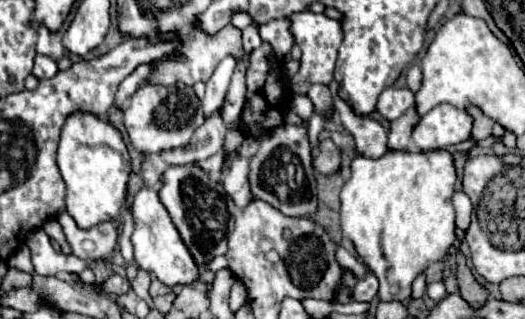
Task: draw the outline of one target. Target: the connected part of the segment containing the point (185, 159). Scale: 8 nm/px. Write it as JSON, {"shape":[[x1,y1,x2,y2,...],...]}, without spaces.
{"shape":[[224,107,216,113,212,113,206,123,192,135,190,145,170,149,170,151,160,151,160,159,170,163,170,165,186,165,186,163,198,163,216,151,224,147,224,137,226,137,226,125,222,119]]}

